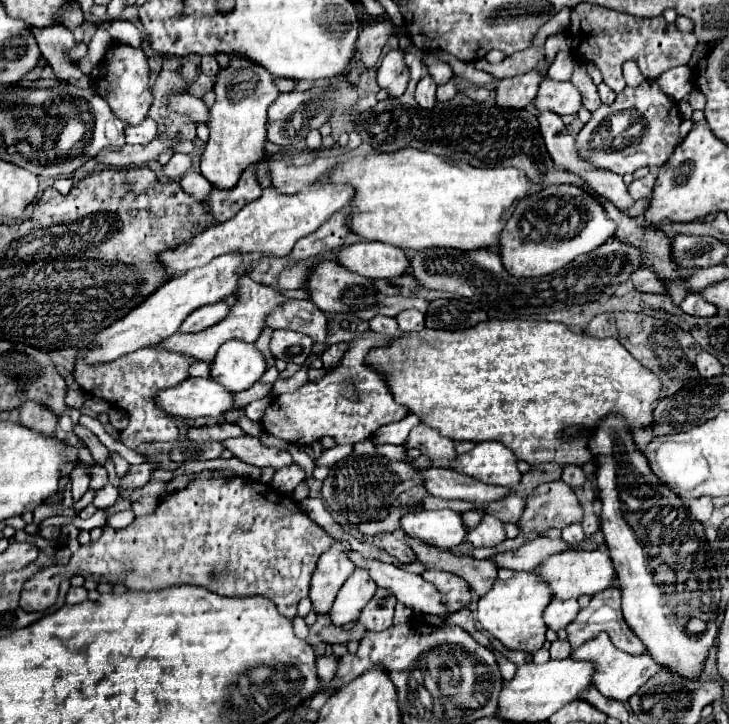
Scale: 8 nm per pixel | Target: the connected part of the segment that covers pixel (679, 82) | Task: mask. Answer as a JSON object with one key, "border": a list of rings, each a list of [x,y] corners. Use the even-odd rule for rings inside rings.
{"border":[[[686,65],[684,67],[672,67],[658,77],[658,85],[662,87],[662,91],[668,97],[672,97],[674,101],[680,101],[692,89],[692,69]]]}

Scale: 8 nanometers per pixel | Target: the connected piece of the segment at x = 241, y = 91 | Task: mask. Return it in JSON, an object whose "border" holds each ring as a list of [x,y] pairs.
{"border":[[[230,55],[228,67],[222,67],[214,83],[216,101],[210,107],[210,139],[202,155],[200,167],[202,175],[220,189],[234,187],[240,173],[264,157],[262,145],[266,141],[266,113],[268,107],[278,99],[280,91],[274,83],[274,77],[258,63],[246,59],[244,55]]]}

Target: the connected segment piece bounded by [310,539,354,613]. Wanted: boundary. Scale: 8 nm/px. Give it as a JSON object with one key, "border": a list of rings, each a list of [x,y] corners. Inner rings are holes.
{"border":[[[334,539],[330,549],[320,555],[318,567],[312,575],[310,585],[310,601],[316,613],[326,613],[340,587],[348,579],[348,575],[354,571],[354,563],[348,559],[348,553],[344,551],[344,543]]]}

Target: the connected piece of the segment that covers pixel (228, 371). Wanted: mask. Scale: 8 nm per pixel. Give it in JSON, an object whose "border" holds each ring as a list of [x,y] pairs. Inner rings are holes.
{"border":[[[234,339],[218,349],[210,375],[220,385],[226,385],[230,393],[238,393],[252,387],[264,375],[266,367],[266,357],[254,343]]]}

